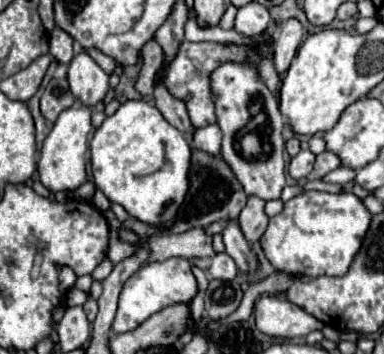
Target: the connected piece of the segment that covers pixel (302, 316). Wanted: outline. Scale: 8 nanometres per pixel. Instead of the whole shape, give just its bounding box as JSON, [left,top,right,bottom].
[255,295,323,337]

